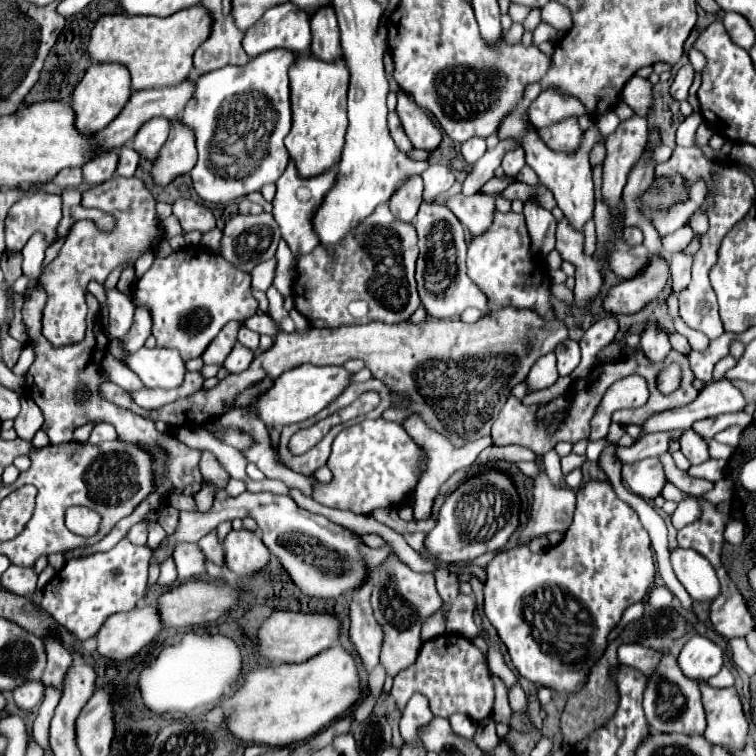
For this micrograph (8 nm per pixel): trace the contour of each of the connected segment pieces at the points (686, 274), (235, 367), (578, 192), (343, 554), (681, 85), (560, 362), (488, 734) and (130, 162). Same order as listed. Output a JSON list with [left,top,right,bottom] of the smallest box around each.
[[671,251,693,291],[223,343,255,373],[497,107,601,229],[151,489,363,599],[671,63,695,101],[555,339,581,375],[473,717,499,751],[117,145,139,177]]

